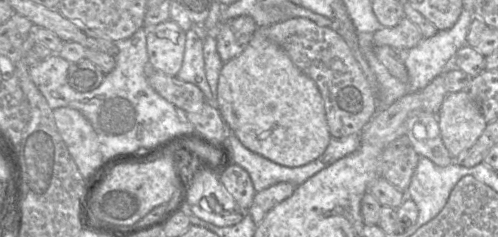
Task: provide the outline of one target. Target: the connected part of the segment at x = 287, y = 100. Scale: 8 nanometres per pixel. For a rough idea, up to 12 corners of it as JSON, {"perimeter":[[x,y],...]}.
{"perimeter":[[257,27],[218,110],[250,151],[303,166],[331,139],[316,83]]}

